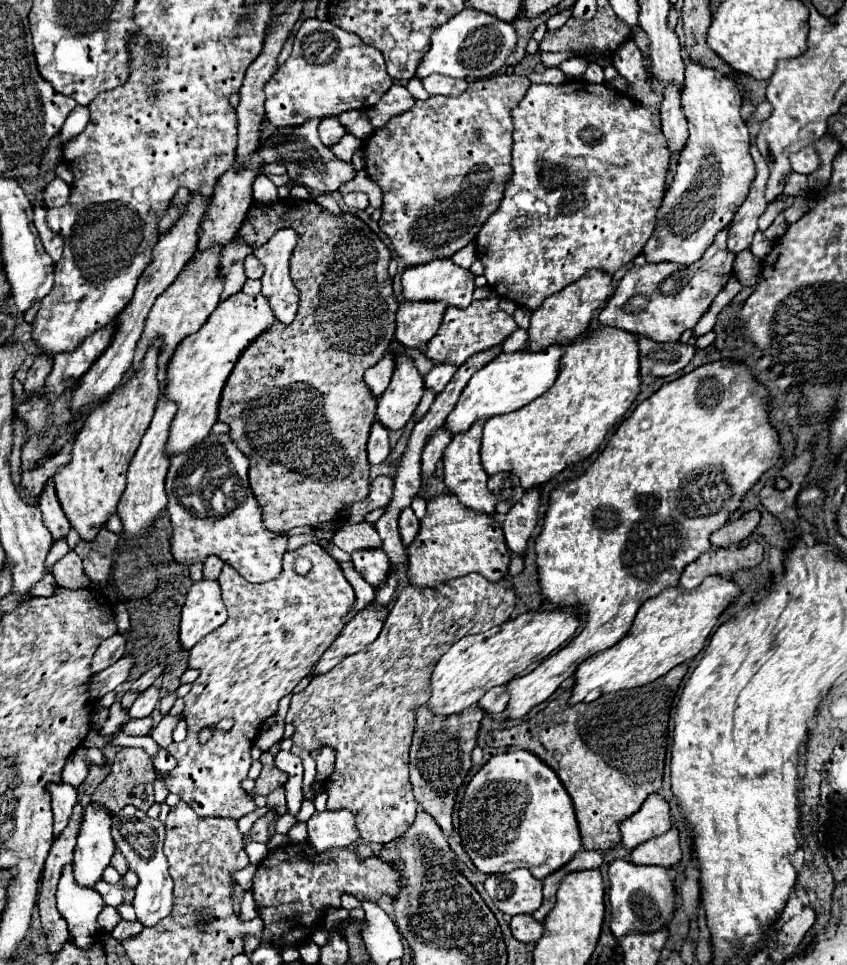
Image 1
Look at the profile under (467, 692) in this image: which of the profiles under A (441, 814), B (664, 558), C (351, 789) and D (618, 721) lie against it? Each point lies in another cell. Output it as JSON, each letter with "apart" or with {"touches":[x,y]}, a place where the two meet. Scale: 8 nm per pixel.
{"A":{"touches":[447,715]},"B":{"touches":[559,648]},"C":{"touches":[451,646]},"D":"apart"}

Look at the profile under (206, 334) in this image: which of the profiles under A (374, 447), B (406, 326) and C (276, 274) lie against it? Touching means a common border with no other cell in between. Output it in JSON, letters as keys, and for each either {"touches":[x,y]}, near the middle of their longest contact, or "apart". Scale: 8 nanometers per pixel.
{"A":"apart","B":"apart","C":{"touches":[269,304]}}

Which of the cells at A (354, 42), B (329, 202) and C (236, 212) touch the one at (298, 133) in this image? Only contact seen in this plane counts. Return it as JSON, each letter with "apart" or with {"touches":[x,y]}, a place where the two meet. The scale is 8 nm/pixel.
{"A":{"touches":[301,123]},"B":{"touches":[321,193]},"C":{"touches":[260,158]}}

